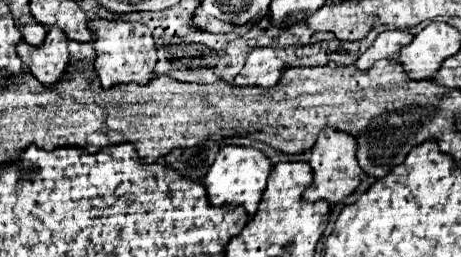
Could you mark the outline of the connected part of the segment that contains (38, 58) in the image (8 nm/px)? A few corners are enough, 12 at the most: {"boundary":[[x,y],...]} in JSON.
{"boundary":[[50,27],[42,45],[24,39],[16,51],[46,87],[68,65],[68,39]]}

